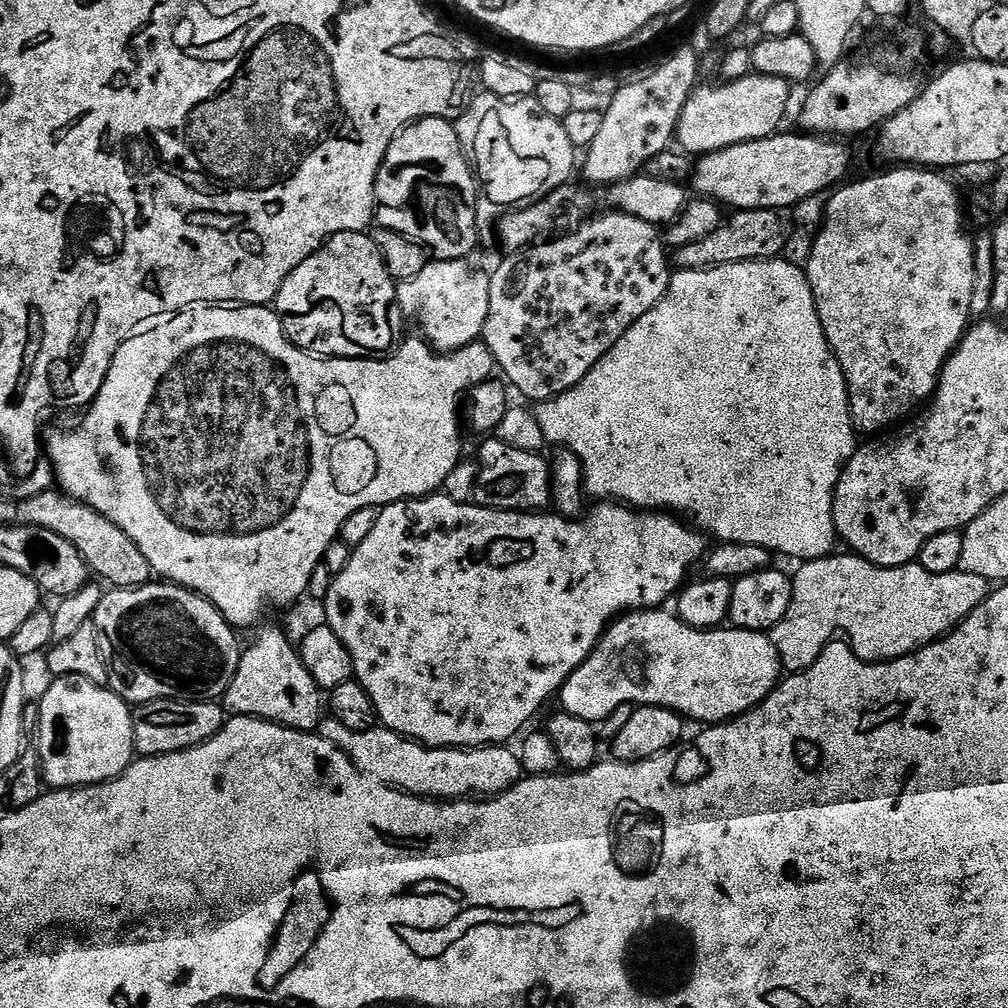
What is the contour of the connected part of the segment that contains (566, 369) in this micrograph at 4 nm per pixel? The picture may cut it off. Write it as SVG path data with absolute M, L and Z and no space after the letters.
M604 210L601 216L593 215L580 227L571 229L567 234L557 235L547 242L533 244L531 248L526 248L523 252L514 252L505 257L505 260L490 272L492 277L490 314L486 318L482 342L493 355L495 367L500 372L504 371L503 379L509 385L512 383L526 399L532 400L528 402L553 400L555 396L561 396L566 390L578 386L578 382L582 382L582 378L586 378L586 374L590 374L590 370L594 370L594 366L598 366L600 359L615 346L618 338L622 338L622 334L626 334L626 330L630 330L630 326L634 326L634 322L638 322L638 318L642 318L642 314L646 314L646 310L654 310L654 306L658 306L658 302L666 294L668 284L673 277L673 273L668 272L670 252L664 243L661 229L657 225L647 224L619 210Z

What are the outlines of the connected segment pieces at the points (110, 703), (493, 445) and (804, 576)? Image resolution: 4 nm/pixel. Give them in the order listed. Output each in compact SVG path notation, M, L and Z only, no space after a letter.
M58 676L51 681L52 685L44 692L44 697L38 700L40 706L40 718L38 721L38 737L40 736L40 744L38 743L38 751L42 761L42 775L45 785L49 789L59 790L62 788L87 788L89 784L105 784L107 780L115 780L117 776L122 775L128 769L128 765L134 759L136 752L136 743L134 742L134 730L132 729L133 709L127 700L123 700L120 695L112 691L111 688L103 684L95 684L81 676Z
M488 438L480 448L480 473L471 499L482 508L499 508L502 512L538 512L552 502L552 469L539 452L514 450L506 442Z
M829 554L821 560L801 563L797 567L800 569L792 576L790 610L786 610L786 618L782 618L782 622L778 622L778 626L770 633L780 655L781 669L785 673L805 672L837 634L851 646L852 652L860 660L883 662L909 656L919 648L947 636L987 598L990 591L990 581L978 578L978 574L966 574L959 570L930 574L930 570L918 562L897 568L879 568L855 554L836 555Z

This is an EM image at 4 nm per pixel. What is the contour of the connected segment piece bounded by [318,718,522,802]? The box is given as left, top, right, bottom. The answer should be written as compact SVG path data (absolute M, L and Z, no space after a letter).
M325 719L318 729L336 748L352 759L355 768L365 776L379 780L390 788L398 788L410 796L435 798L451 802L457 798L491 798L513 788L522 779L519 755L508 746L485 746L482 748L430 748L399 736L389 728L377 726L359 732L342 726L342 722Z

